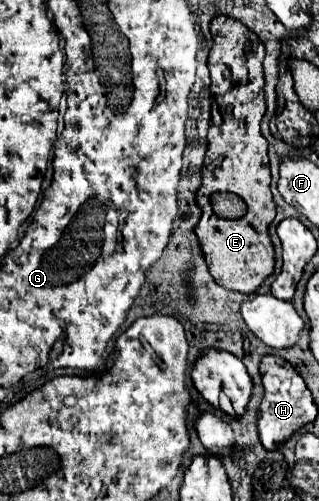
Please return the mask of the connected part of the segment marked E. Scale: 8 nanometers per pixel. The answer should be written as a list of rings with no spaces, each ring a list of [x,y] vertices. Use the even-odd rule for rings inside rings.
[[[215,17],[211,21],[213,47],[209,53],[211,93],[223,123],[209,127],[209,149],[203,161],[203,181],[197,191],[197,203],[203,211],[195,233],[213,279],[239,293],[253,295],[257,287],[275,269],[275,249],[269,237],[269,225],[275,219],[275,203],[269,191],[271,173],[267,157],[267,141],[261,135],[261,119],[267,111],[263,59],[265,47],[261,39],[243,23],[231,17]],[[215,191],[233,191],[247,203],[247,213],[241,219],[221,219],[213,213],[209,197]]]

